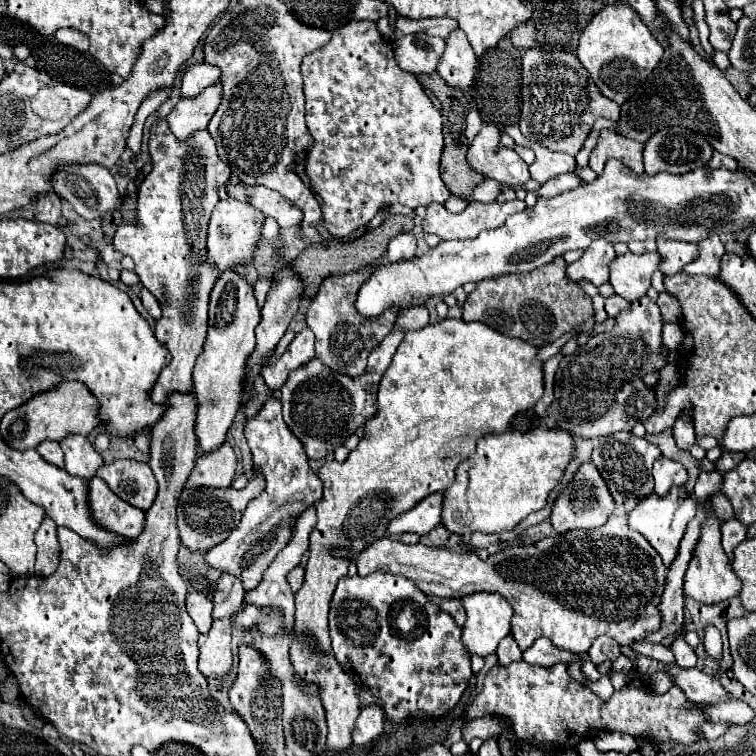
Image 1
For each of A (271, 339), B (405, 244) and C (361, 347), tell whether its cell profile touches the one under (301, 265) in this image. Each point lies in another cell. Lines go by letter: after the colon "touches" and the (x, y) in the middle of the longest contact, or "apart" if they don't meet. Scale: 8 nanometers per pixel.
A: touches (299, 280)
B: touches (391, 239)
C: touches (335, 274)

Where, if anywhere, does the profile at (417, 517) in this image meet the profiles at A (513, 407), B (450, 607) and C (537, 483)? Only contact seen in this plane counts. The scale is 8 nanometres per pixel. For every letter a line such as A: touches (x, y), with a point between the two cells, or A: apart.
A: touches (412, 507)
B: apart
C: touches (442, 507)

